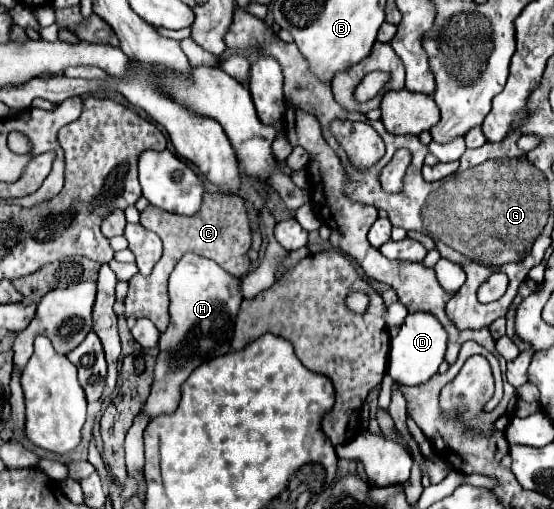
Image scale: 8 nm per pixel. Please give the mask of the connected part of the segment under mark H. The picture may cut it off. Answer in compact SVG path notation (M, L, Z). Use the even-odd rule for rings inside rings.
M186 253L174 267L168 283L170 293L170 323L158 341L158 357L154 367L154 383L142 413L150 419L166 413L174 413L180 397L180 385L202 363L226 355L234 335L236 315L242 303L240 291L242 279L232 277L220 265L204 259L196 253Z

